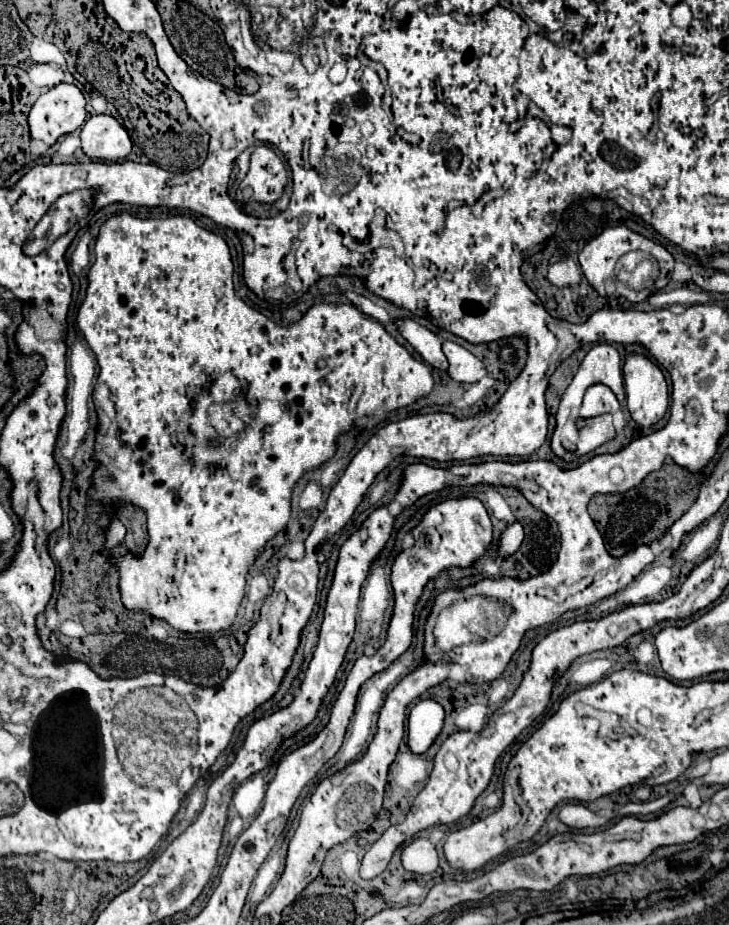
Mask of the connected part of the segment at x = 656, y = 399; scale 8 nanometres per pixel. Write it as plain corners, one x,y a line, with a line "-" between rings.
629,355
623,365
623,381
625,381
625,391
627,391
625,405
631,417
635,419
635,423
639,425
657,423
669,407
669,389
667,389
663,371
645,355

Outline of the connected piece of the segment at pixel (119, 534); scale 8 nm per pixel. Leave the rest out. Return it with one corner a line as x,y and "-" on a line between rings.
117,519
111,521
111,527
107,531
107,543
105,543
105,551
109,551
113,545
119,545
125,537
125,525
121,525

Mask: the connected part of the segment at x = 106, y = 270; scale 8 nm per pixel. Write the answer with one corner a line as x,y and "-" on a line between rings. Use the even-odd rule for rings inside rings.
119,213
119,215
111,217
107,223
103,223
101,229
99,229
99,239
95,243
95,263
91,265
91,271
89,271
87,297
85,297
85,301
83,301
81,309
79,309
79,315
77,315
77,325
83,331
87,345
93,349
93,353
97,357
97,363
99,363
99,369
101,369
97,381
99,383
107,383
109,389
111,389
111,399
115,401
115,407
117,407
117,421
119,421
119,427
121,427
121,439
133,447
133,461
131,461
127,471
121,471
119,467
111,465
109,461
99,463
99,467
93,473
95,481
93,481
93,487
89,489
89,495
91,495
91,499
101,501
101,503
113,503
113,501
121,499
121,501
127,501
127,503
133,503
133,505
145,509
145,513
147,513
149,545
147,545
143,557
141,559
133,559
133,555
125,555
125,557
115,561
119,565
119,573
121,573
119,589
121,589
123,605
127,609
131,609
131,611
145,611
145,613
149,613
149,615
153,615
157,619
165,619
171,627
175,627
177,631
185,631
185,633
197,633
197,631
215,633
215,631
221,631
221,629
229,627
235,621
235,615
239,611
239,603
243,599
245,575
249,571
249,565
263,551
265,543
269,539
273,539
287,525
287,521
291,517
291,489
293,489
293,485
297,483
297,479
305,471
317,469
323,461
333,457
333,453
337,449
335,441
337,441
339,433
349,431
349,427
353,425
355,419
359,419
363,415
371,415
379,407
385,409
385,411
407,407
407,405
415,403
419,397
427,395
433,389
431,369
423,361
417,361
403,345
399,345
385,331
385,327
379,321
367,317
357,307
321,303
321,305
311,307
301,321
297,321
297,323
293,323
289,327
279,327
273,321
269,321
263,313
259,313
259,311
251,309
249,305
245,305
235,295
233,281
231,281
231,271
233,271
233,261
231,261
231,253
229,253
227,243
219,235
199,227
192,218
175,214
165,218
142,219
129,213
-
321,359
327,363
325,369
317,367
317,363
-
212,402
230,403
232,412
245,423
246,427
249,426
249,429
252,427
250,423
253,419
258,422
255,432
246,433
244,431
237,435
239,442
234,453
224,453
224,450
211,451
207,448
208,441
214,436
214,428
207,420
207,409
-
181,555
185,557
185,571
181,575
181,581
175,581
173,579
175,565
177,565
177,557
181,557

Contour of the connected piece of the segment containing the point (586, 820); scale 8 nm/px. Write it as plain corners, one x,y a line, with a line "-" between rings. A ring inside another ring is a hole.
569,803
559,811
559,819
573,827
573,829
583,829
583,827
601,827
605,825
603,817
597,817
593,811
589,811
581,803

